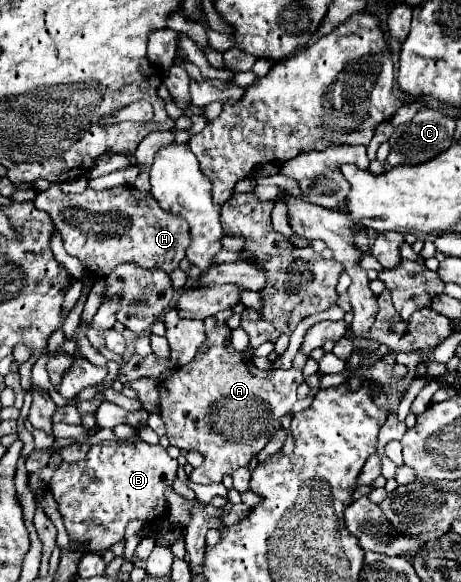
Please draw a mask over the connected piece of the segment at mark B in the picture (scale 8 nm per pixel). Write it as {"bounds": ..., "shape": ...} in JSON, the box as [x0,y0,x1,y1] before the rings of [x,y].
{"bounds":[47,436,177,552],"shape":[[[139,436],[135,442],[101,442],[91,446],[87,456],[79,462],[61,462],[55,468],[53,478],[49,480],[47,488],[53,492],[53,498],[57,502],[57,510],[65,522],[67,534],[71,542],[85,544],[91,552],[105,552],[115,542],[123,540],[125,528],[131,520],[141,522],[157,522],[165,516],[169,510],[167,502],[167,488],[173,488],[173,482],[177,480],[177,462],[171,460],[167,450],[161,444],[147,444]]]}

